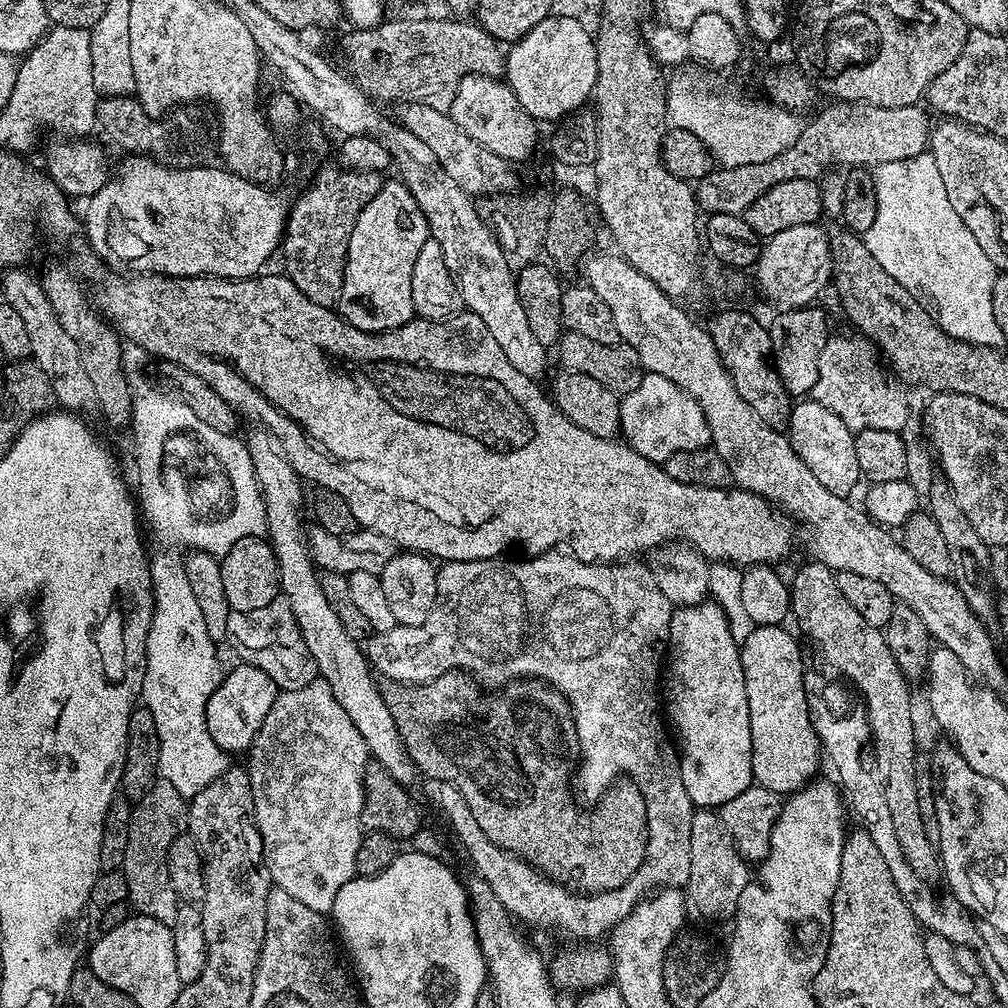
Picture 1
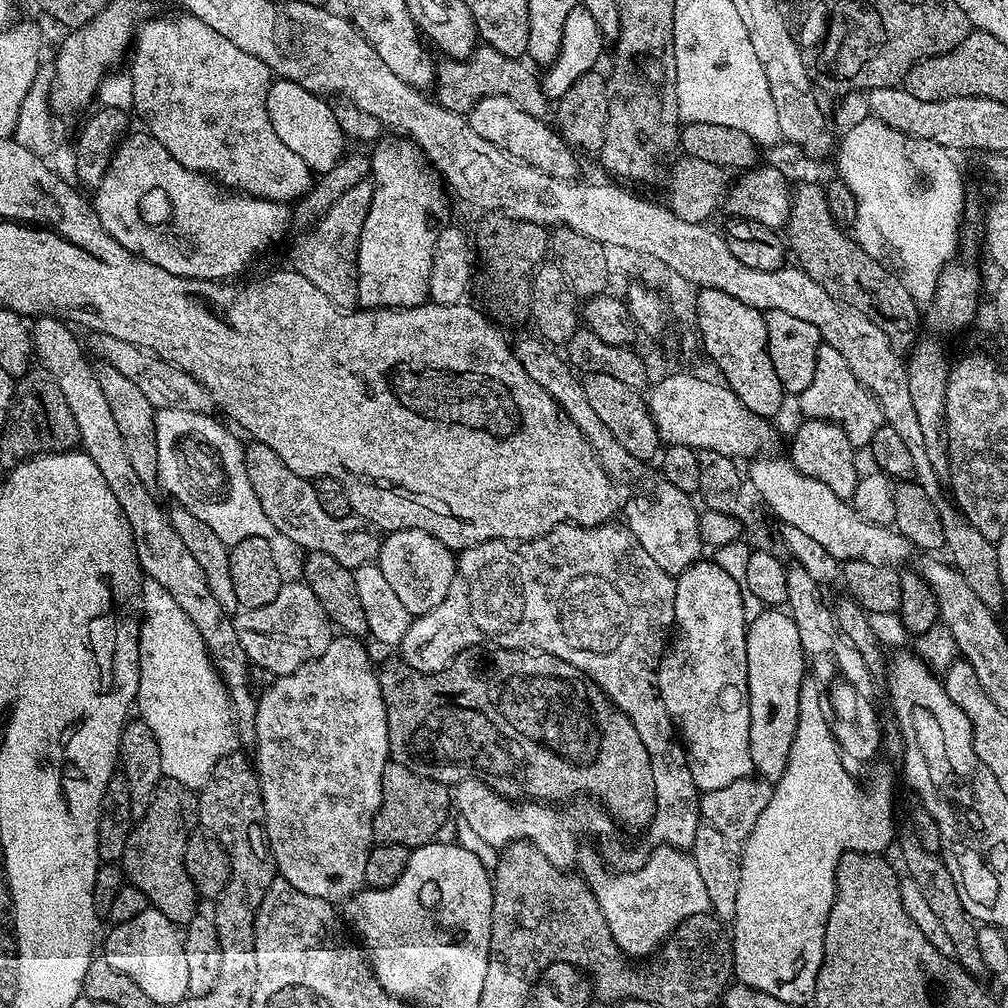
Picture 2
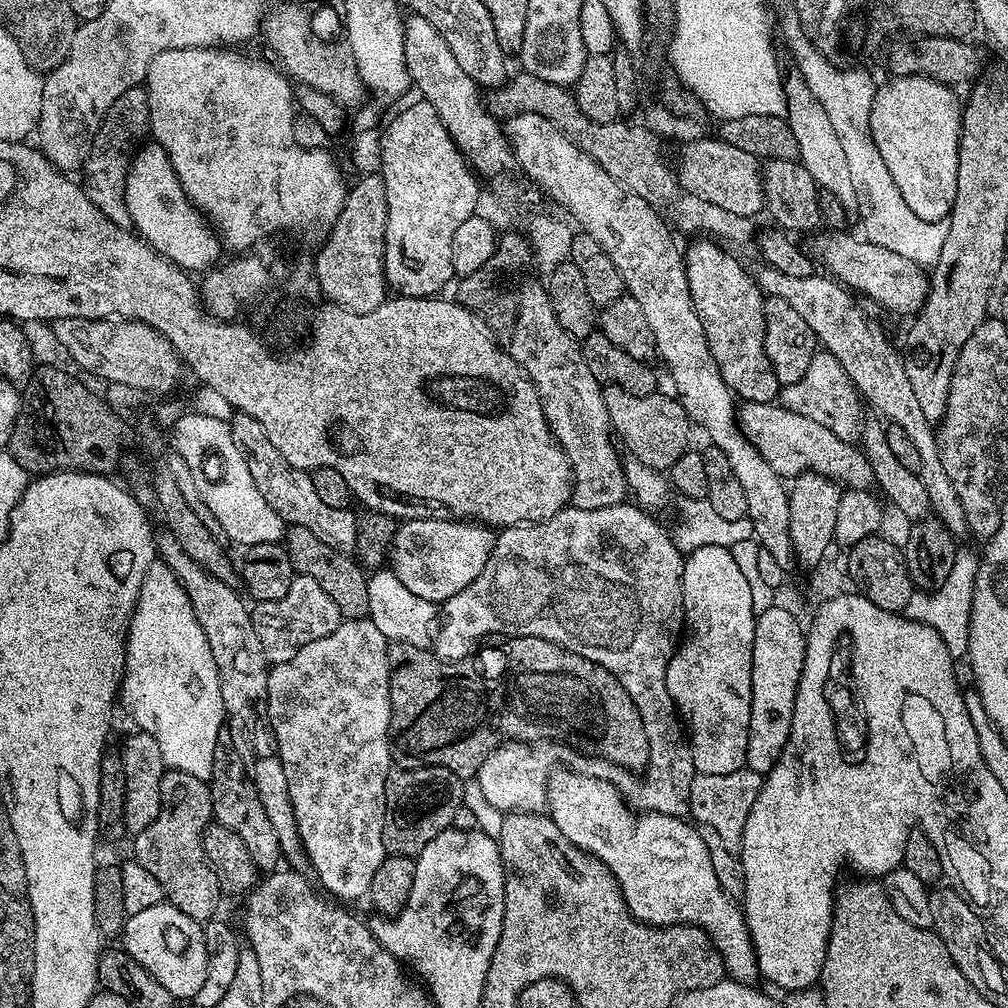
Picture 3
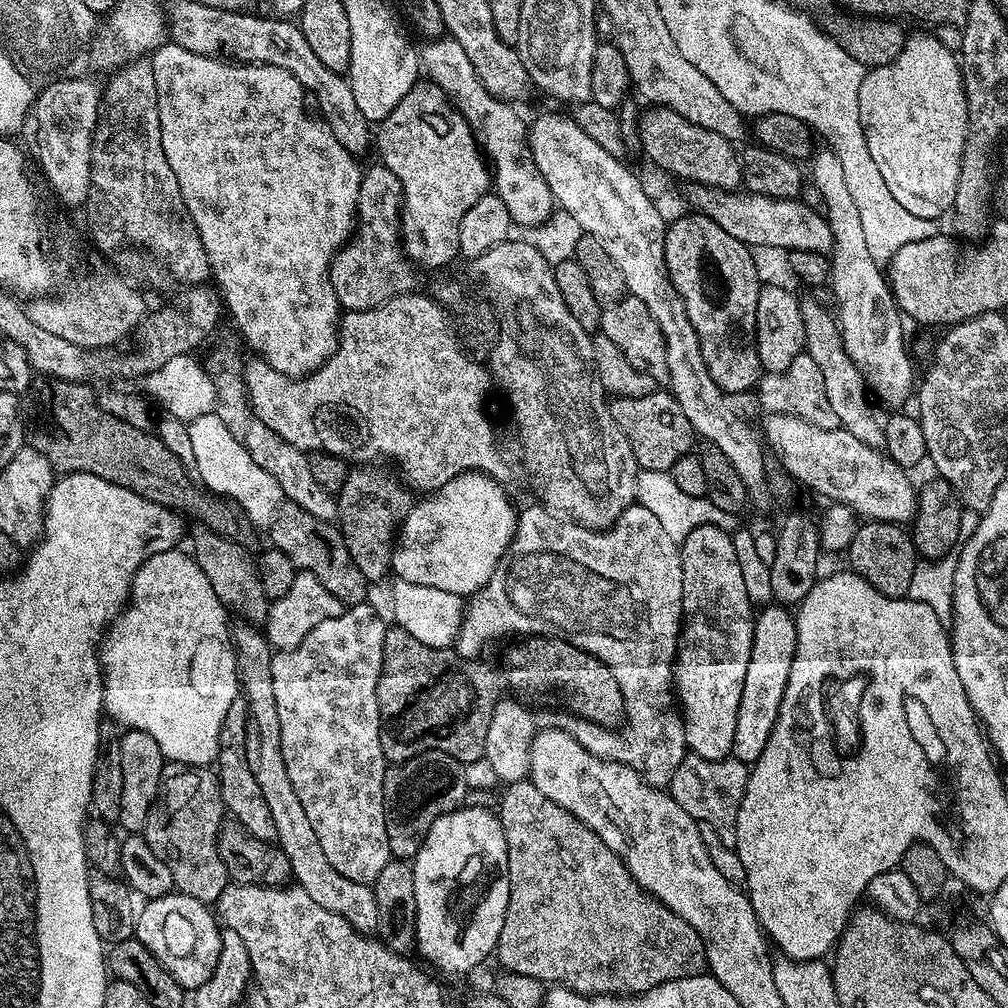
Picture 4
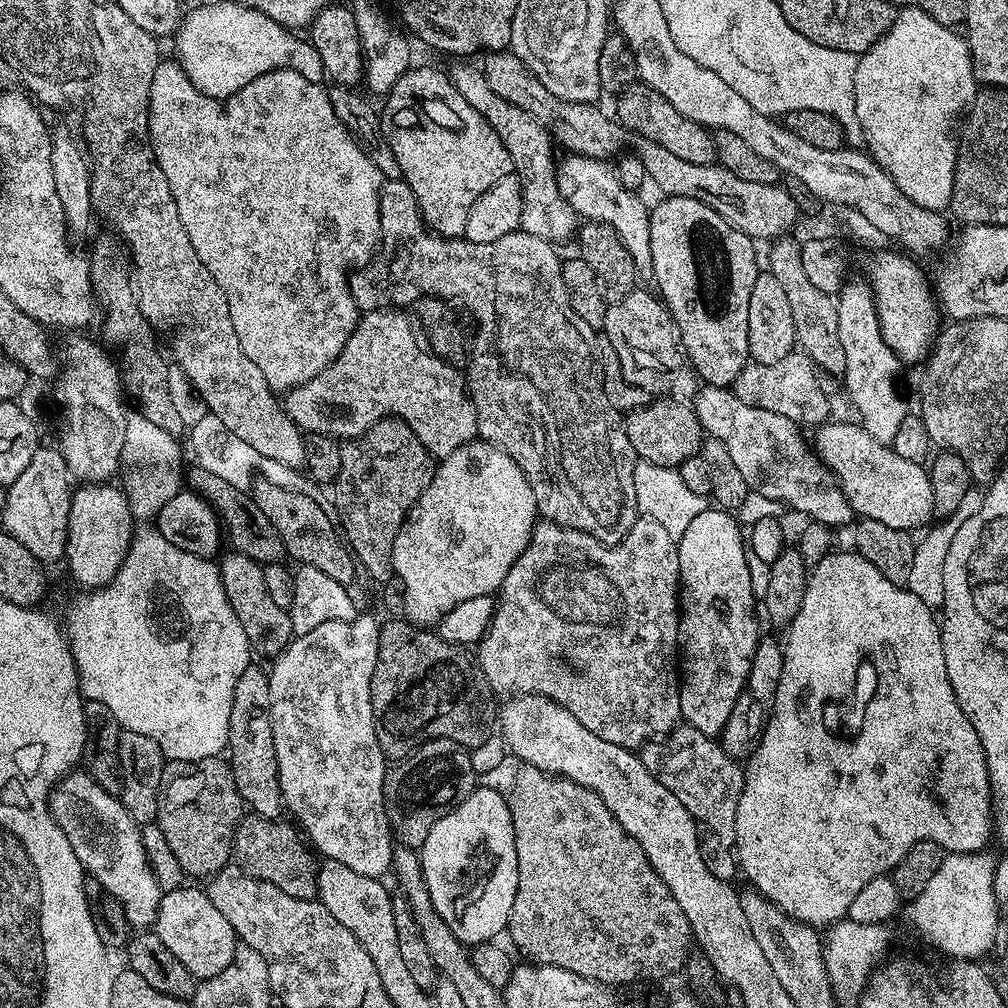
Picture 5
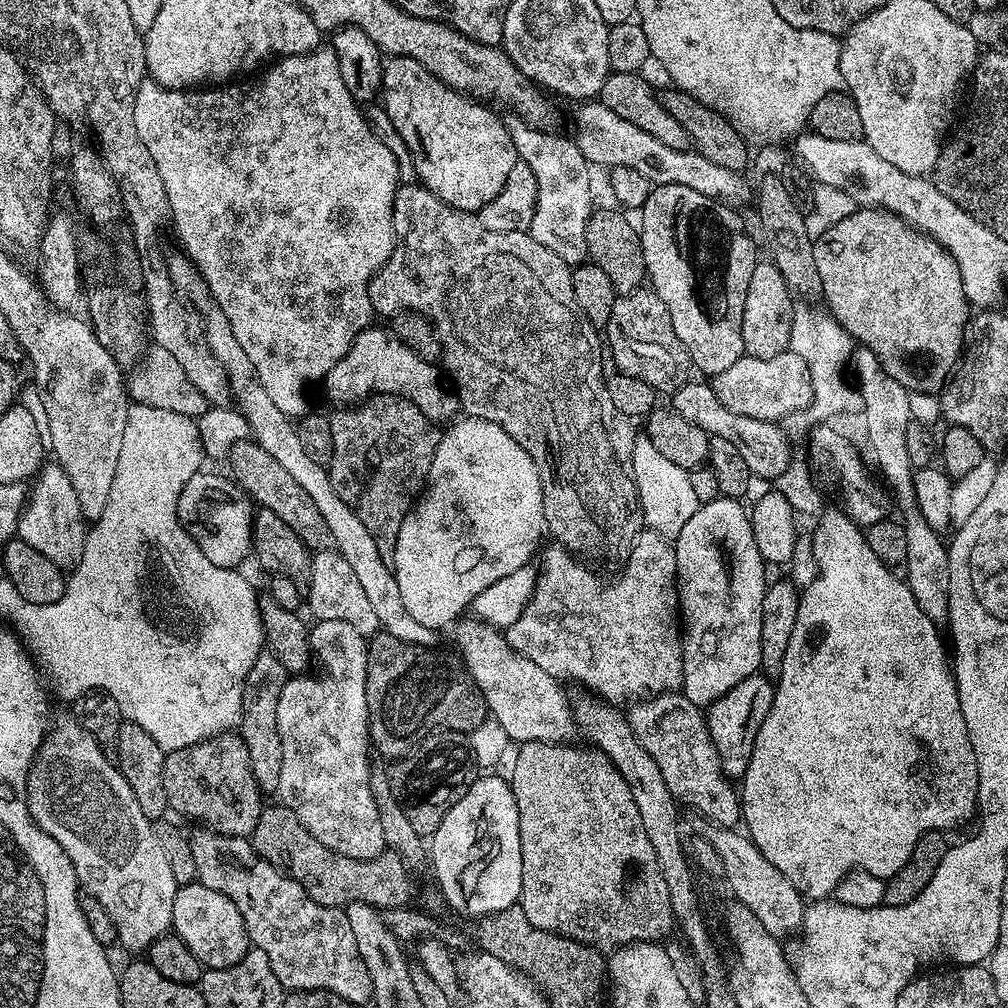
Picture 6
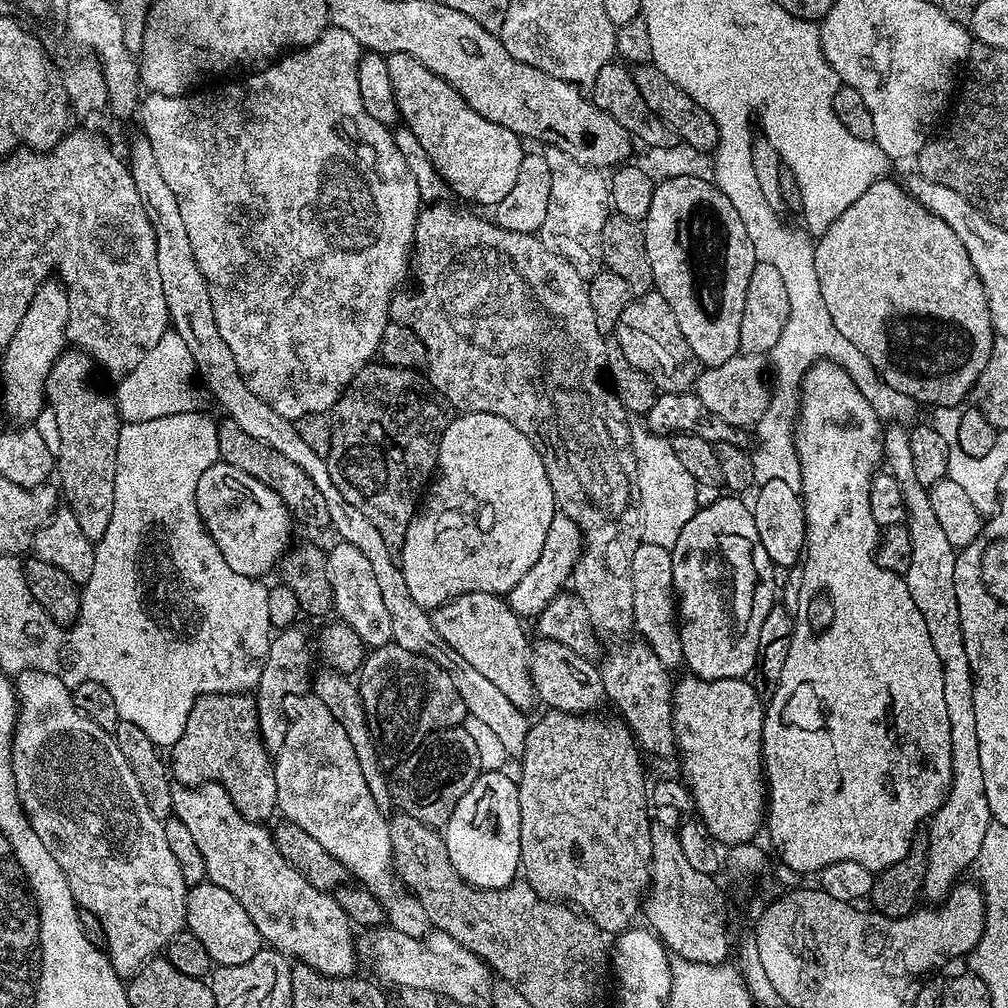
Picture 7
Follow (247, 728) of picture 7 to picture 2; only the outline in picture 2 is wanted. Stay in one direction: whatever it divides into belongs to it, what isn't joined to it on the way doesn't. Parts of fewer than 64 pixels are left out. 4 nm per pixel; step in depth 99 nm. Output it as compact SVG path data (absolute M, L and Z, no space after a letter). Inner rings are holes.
M162 778L154 790L154 798L143 816L135 821L122 857L122 871L127 883L146 894L149 905L157 908L170 922L187 926L198 915L198 893L184 865L186 842L197 831L200 801L193 789L182 782Z

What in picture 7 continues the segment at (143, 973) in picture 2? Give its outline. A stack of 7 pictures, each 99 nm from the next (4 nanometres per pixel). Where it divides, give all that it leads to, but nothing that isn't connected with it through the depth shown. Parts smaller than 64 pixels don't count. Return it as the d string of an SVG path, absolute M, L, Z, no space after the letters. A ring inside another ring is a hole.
M207 882L191 885L184 907L184 922L187 931L192 932L198 942L202 942L206 954L210 954L216 966L242 966L242 962L250 962L250 958L254 958L262 947L258 928L254 922L250 922L250 914L246 914L238 898L222 890L222 886Z

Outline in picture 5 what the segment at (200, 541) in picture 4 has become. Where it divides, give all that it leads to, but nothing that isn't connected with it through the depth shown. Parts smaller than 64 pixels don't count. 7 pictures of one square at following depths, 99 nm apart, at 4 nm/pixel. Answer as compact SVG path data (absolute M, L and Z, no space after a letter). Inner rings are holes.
M239 550L226 552L218 560L226 598L234 610L234 614L238 614L238 622L242 622L242 630L246 630L248 645L252 647L253 653L257 657L275 658L294 638L292 620L285 609L278 607L271 600L269 592L266 591L266 578L260 563L250 559L246 553Z

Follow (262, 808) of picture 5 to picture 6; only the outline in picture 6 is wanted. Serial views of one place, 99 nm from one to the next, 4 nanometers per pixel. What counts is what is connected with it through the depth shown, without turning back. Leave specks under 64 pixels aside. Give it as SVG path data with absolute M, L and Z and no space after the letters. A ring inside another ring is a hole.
M260 651L254 666L250 666L250 674L246 674L244 679L244 693L240 707L238 734L246 746L246 754L250 756L250 770L256 783L265 793L270 794L276 792L278 778L282 774L282 742L278 738L276 707L285 679L286 673L282 662L278 662L278 658L274 658L272 652Z

